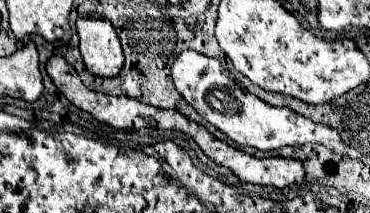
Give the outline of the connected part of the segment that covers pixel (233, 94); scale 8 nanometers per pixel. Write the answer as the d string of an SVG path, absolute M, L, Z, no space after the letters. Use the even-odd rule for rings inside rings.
M183 51L173 63L171 77L175 89L183 95L183 99L211 125L229 135L237 145L249 145L259 151L275 151L285 145L303 145L309 141L331 145L335 149L343 147L343 141L327 135L329 127L313 123L311 119L287 107L273 107L255 97L253 93L241 89L217 59L205 57L197 51Z

